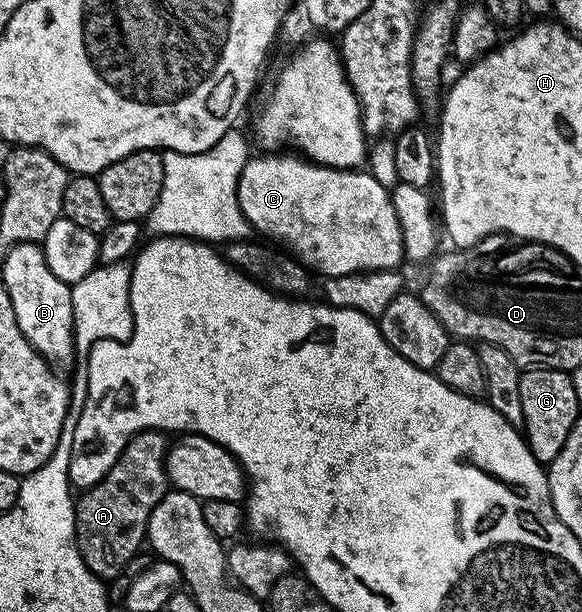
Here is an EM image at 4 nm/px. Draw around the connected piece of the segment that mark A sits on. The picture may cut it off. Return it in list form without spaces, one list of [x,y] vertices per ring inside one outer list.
[[[143,429],[126,443],[122,455],[97,485],[83,490],[75,502],[76,546],[95,577],[116,577],[131,557],[141,552],[148,536],[150,511],[169,492],[168,474],[164,471],[164,455],[170,441],[163,432]]]

